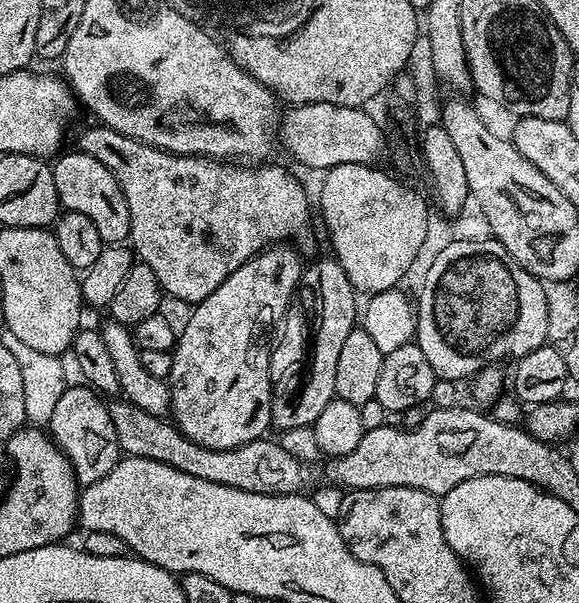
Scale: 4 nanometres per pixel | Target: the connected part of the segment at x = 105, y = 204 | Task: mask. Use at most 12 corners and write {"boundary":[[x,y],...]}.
{"boundary":[[78,150],[53,164],[60,205],[104,245],[131,235],[117,178]]}

